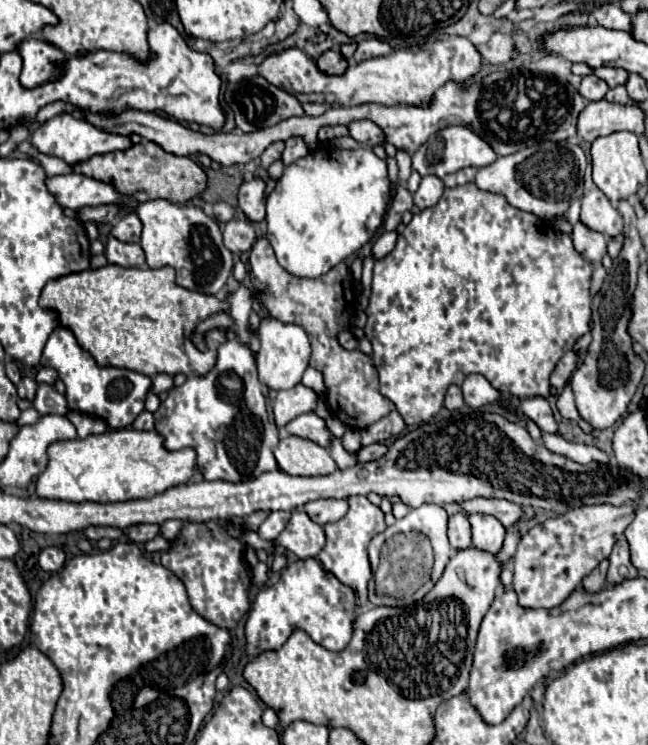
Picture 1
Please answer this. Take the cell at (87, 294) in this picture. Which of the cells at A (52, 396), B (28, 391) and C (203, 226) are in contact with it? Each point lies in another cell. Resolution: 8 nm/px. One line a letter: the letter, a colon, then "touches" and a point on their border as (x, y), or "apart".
A: apart
B: apart
C: touches (180, 284)

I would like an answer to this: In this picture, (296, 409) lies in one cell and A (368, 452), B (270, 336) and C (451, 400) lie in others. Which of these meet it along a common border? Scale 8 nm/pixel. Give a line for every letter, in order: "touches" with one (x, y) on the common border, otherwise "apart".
A: apart
B: touches (290, 387)
C: apart

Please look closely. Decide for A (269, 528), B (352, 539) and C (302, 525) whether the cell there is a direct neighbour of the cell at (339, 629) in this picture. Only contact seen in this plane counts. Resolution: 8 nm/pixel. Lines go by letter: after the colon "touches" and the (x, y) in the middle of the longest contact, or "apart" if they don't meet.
A: apart
B: touches (338, 579)
C: touches (307, 556)

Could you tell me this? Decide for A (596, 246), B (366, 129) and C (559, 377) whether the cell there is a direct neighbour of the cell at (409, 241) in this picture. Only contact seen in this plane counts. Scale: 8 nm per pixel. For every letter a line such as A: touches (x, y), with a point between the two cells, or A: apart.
A: touches (578, 252)
B: apart
C: touches (554, 367)

